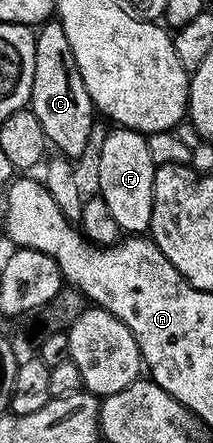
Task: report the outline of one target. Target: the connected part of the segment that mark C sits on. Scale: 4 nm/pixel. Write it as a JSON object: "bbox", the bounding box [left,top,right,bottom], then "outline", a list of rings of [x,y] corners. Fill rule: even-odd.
{"bbox":[30,19,94,159],"outline":[[[49,19],[39,26],[35,30],[36,34],[36,54],[34,55],[34,87],[32,88],[32,99],[30,102],[30,108],[34,115],[38,115],[38,123],[42,123],[42,131],[47,135],[49,142],[53,146],[57,145],[59,152],[64,157],[69,159],[77,159],[88,149],[88,140],[92,137],[92,117],[94,118],[94,106],[90,95],[86,91],[86,83],[82,83],[82,75],[78,71],[78,63],[74,63],[74,51],[70,51],[70,43],[66,39],[66,31],[62,31],[59,20]]]}

